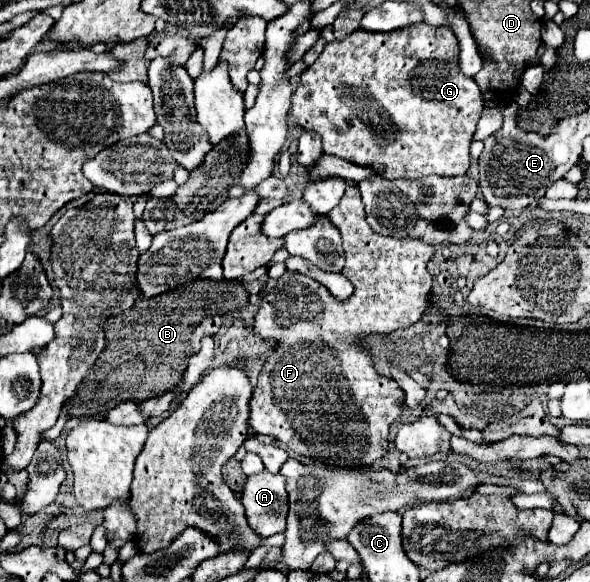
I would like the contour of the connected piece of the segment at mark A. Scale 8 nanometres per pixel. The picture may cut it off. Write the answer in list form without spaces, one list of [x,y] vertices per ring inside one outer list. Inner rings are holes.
[[[268,471],[250,475],[242,489],[242,505],[248,525],[260,537],[284,533],[288,513],[286,479],[280,473],[272,475]]]

